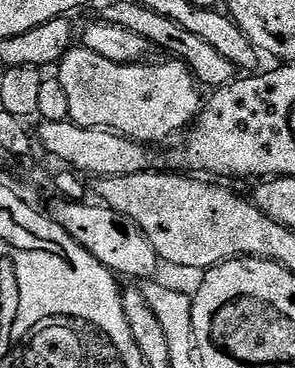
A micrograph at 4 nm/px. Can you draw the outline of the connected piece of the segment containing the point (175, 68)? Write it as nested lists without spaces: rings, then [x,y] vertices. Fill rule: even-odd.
[[[84,48],[69,49],[59,63],[58,74],[55,74],[56,81],[63,84],[63,92],[67,92],[67,104],[71,108],[69,121],[88,130],[111,130],[142,144],[161,142],[181,129],[184,131],[203,109],[203,94],[201,98],[197,79],[184,62],[165,60],[162,66],[145,65],[107,60],[107,56],[99,56]]]

